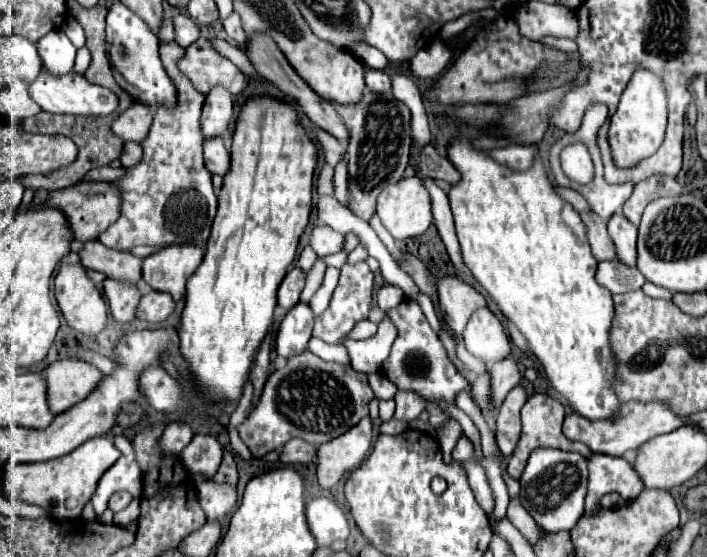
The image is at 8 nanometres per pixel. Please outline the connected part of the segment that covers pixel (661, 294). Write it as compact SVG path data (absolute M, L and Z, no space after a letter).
M646 282L646 284L642 286L642 292L646 292L646 294L652 296L652 298L664 298L664 300L672 298L672 294L670 294L666 288L656 286L656 284L652 284L652 282Z

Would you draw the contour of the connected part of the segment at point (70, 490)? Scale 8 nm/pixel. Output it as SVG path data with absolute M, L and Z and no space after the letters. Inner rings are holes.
M100 436L84 442L82 446L78 446L78 450L72 450L70 454L58 458L58 462L50 460L40 464L16 464L10 470L6 466L4 494L8 496L8 488L10 488L18 494L20 500L48 510L52 518L74 520L82 516L82 508L92 498L98 480L118 458L120 452L112 444L112 440L108 436Z

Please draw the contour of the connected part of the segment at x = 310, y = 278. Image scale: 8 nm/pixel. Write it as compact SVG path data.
M316 258L316 262L312 264L312 268L306 272L306 288L302 290L302 302L308 302L314 292L318 290L318 286L322 284L322 278L324 278L324 270L326 270L326 264L324 264L324 258Z

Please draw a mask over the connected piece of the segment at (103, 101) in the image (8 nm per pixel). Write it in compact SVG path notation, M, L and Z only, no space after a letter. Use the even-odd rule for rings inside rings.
M46 70L40 72L36 82L30 84L32 100L50 114L70 114L70 116L108 116L118 108L118 98L104 86L88 82L82 74L70 72L66 76L54 78Z

